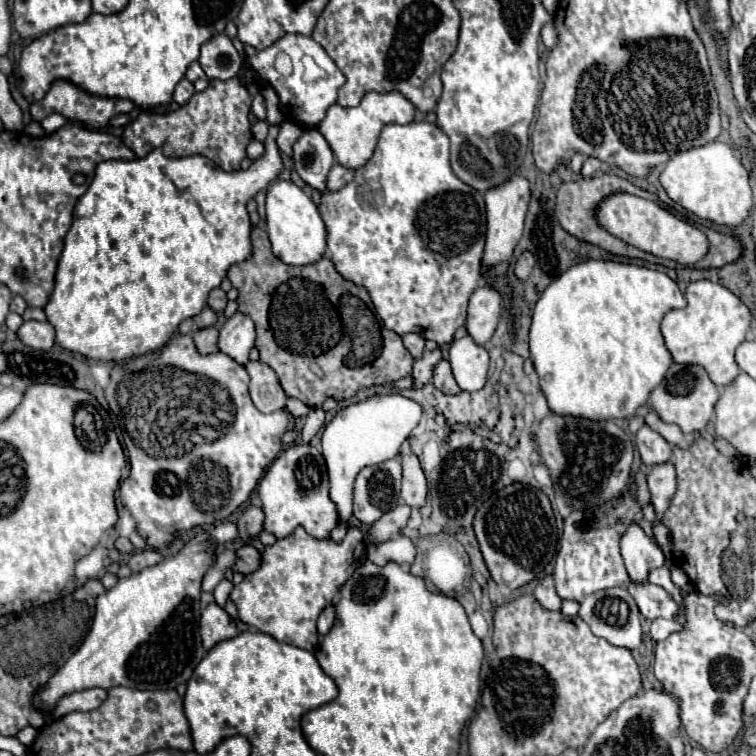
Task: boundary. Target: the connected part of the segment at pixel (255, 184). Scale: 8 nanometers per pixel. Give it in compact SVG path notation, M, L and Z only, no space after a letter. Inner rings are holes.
M270 124L270 134L264 142L266 152L262 158L254 160L252 166L248 170L238 170L238 172L224 172L220 166L212 164L210 160L206 160L204 156L186 156L186 158L168 158L162 154L162 150L152 150L146 158L136 158L136 160L106 160L100 162L96 166L96 174L94 180L90 184L90 188L86 190L86 194L82 194L76 202L74 208L74 220L72 226L64 238L64 250L60 254L58 260L58 270L56 270L56 284L54 284L54 292L48 300L48 304L44 306L46 318L48 322L56 328L56 342L70 350L70 352L78 352L86 358L92 360L124 360L124 358L132 358L132 356L142 356L150 350L158 350L162 348L170 336L174 334L174 330L178 328L178 324L186 318L196 316L208 300L208 294L212 288L218 288L222 278L226 276L226 270L232 264L244 262L252 256L252 244L250 244L250 218L246 212L246 204L250 198L254 198L262 188L266 188L282 170L282 160L280 160L280 152L276 148L274 138L278 136L280 126L278 124Z

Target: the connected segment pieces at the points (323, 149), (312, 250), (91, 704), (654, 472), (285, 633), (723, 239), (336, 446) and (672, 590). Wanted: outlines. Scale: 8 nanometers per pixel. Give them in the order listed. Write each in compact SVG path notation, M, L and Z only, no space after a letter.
M316 128L304 130L302 136L296 140L292 162L294 170L308 186L324 192L326 174L334 164L334 154L324 136Z
M278 180L274 186L268 188L266 198L266 222L268 222L268 236L272 242L272 252L284 264L290 266L304 266L314 264L326 254L326 238L328 230L316 204L292 182Z
M90 688L82 692L74 692L66 698L62 698L54 710L54 716L64 716L68 712L88 712L96 710L104 700L108 698L108 692L104 688Z
M670 462L662 464L662 466L652 466L646 480L648 480L650 496L652 496L652 506L654 506L654 512L656 512L656 522L662 522L662 516L666 514L670 500L676 492L674 466Z
M356 524L348 526L348 534L342 542L334 542L332 538L312 538L302 526L298 526L290 536L276 540L260 552L258 570L246 574L244 580L234 586L230 598L244 624L276 638L278 642L314 652L320 642L316 632L320 612L334 602L340 586L350 574L354 574L364 556L364 532Z
M704 228L704 234L708 238L708 252L700 262L694 264L694 268L710 268L710 266L718 268L718 266L724 266L726 262L732 262L734 258L740 256L742 246L736 238L718 234L710 228Z
M398 394L372 396L342 408L324 428L322 450L330 476L330 498L334 498L338 514L344 522L348 522L352 516L352 486L356 474L366 466L374 466L398 456L400 444L408 438L410 430L418 424L420 418L422 408L414 400Z
M668 564L668 566L662 566L662 568L656 568L656 570L650 570L650 572L648 572L648 580L650 580L652 584L662 586L662 588L670 594L670 598L672 598L674 602L682 602L680 590L678 590L678 588L672 584L672 580L670 580L670 564Z

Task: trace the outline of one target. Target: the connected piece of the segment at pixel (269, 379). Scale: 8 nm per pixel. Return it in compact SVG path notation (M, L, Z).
M248 362L246 370L250 374L250 396L254 406L264 414L282 410L286 394L276 378L276 372L262 362Z

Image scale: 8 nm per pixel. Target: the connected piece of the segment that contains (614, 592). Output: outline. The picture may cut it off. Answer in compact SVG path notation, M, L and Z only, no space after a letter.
M608 588L608 590L600 590L600 592L586 596L580 602L578 616L590 626L594 636L604 638L612 646L636 650L642 642L642 628L640 628L640 620L638 620L640 612L638 612L634 598L630 598L626 588Z

